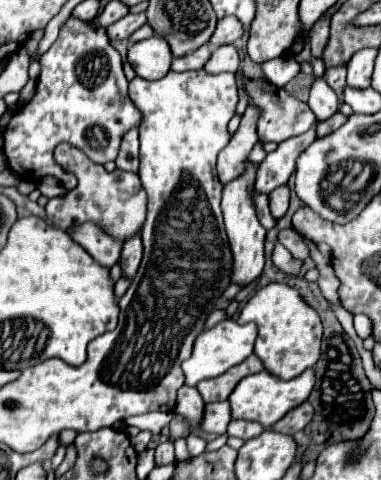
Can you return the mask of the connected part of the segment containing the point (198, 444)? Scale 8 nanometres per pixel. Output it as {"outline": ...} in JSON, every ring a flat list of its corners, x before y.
{"outline":[[188,435,186,441,188,441,188,451,190,451,192,457,204,453,204,449,206,449,206,441,204,441,202,437,198,437,198,435]]}

